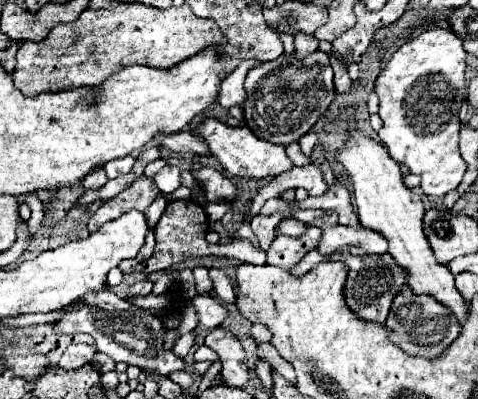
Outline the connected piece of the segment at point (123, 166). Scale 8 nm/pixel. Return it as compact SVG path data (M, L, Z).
M125 156L125 158L117 158L117 160L111 160L107 162L103 168L107 172L107 178L119 178L123 174L127 174L135 164L135 158L133 156Z

